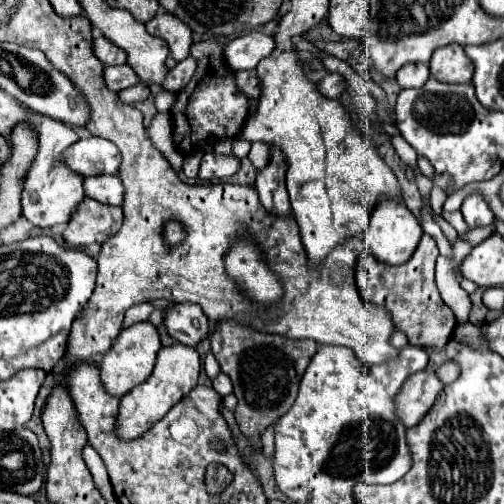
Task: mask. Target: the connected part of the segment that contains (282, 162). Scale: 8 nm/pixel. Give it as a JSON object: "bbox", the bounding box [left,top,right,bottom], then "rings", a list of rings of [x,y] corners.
{"bbox":[254,145,292,217],"rings":[[[270,145],[270,161],[258,173],[254,185],[268,213],[278,217],[288,217],[292,213],[286,191],[286,159],[276,145]]]}

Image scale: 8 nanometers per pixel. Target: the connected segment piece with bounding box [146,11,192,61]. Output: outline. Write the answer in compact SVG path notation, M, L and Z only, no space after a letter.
M160 11L154 19L150 19L150 23L146 23L146 29L150 35L156 35L168 43L170 55L176 61L188 57L192 45L192 31L180 19L174 19L172 15L166 15L166 11Z

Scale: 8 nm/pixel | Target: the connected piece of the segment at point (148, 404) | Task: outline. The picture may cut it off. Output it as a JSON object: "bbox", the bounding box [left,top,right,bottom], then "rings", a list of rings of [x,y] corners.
{"bbox":[114,343,200,439],"rings":[[[176,343],[170,347],[162,347],[158,351],[158,359],[154,365],[152,375],[134,387],[128,395],[120,399],[118,409],[118,421],[114,425],[114,431],[120,439],[138,439],[142,437],[156,421],[160,421],[184,395],[190,393],[190,389],[196,387],[200,373],[200,355],[194,347]]]}

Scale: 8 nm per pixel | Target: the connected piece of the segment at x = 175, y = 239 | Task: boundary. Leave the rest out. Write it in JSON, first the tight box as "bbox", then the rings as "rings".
{"bbox":[166,221,184,245],"rings":[[[170,221],[170,223],[166,225],[166,243],[168,243],[168,245],[176,245],[176,243],[180,243],[182,239],[184,239],[184,229],[182,229],[182,225]]]}

